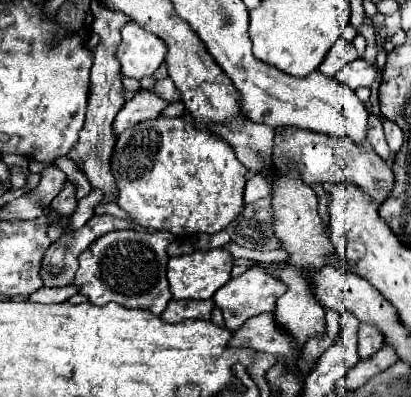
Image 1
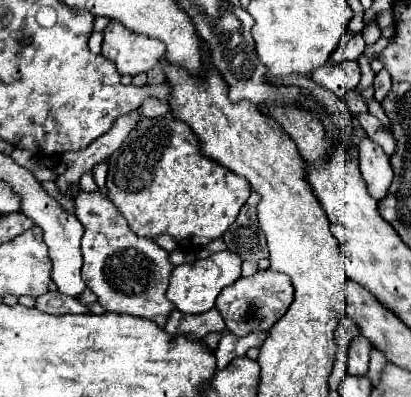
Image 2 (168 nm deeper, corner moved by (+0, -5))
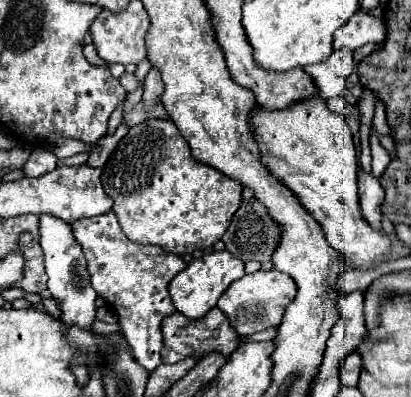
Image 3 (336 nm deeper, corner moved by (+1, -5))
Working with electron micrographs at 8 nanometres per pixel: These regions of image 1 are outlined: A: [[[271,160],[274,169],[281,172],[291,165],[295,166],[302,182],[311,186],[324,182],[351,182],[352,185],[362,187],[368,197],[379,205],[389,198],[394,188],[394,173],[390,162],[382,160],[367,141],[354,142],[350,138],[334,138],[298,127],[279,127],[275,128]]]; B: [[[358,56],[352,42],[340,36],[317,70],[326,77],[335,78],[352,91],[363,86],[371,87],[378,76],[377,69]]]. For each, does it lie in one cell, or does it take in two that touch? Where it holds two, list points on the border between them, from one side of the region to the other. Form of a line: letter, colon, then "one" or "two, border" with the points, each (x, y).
A: one
B: two, border (358, 58), (348, 62), (335, 77)

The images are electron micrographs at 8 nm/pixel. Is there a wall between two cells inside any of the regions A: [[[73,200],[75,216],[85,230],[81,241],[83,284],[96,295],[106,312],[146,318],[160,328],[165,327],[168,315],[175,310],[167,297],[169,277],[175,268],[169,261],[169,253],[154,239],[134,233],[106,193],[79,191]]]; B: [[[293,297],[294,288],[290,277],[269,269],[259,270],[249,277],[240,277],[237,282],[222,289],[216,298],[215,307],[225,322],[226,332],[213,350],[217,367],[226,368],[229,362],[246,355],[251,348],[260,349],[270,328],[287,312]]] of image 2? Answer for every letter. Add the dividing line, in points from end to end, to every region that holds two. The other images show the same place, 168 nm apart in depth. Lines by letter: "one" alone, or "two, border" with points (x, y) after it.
A: one
B: two, border (226, 332), (241, 336), (253, 331), (262, 330), (267, 332)

